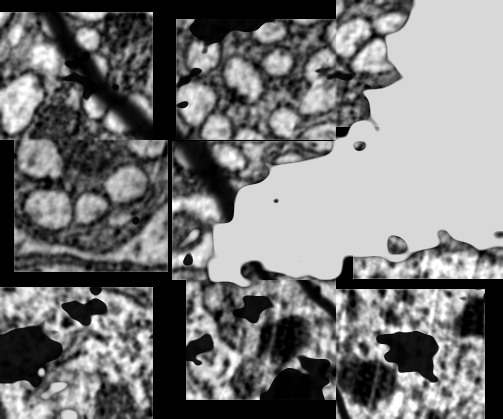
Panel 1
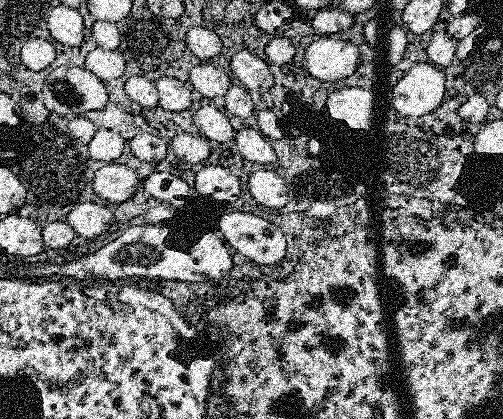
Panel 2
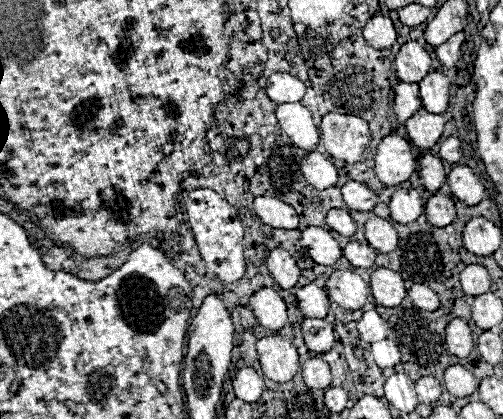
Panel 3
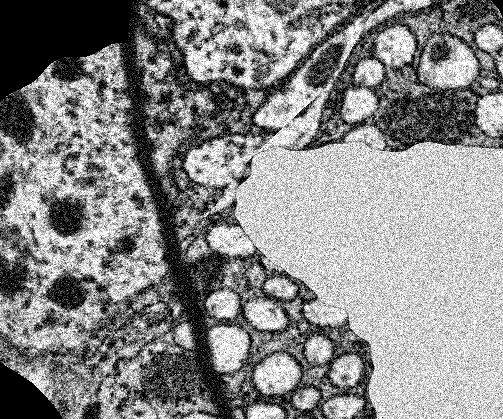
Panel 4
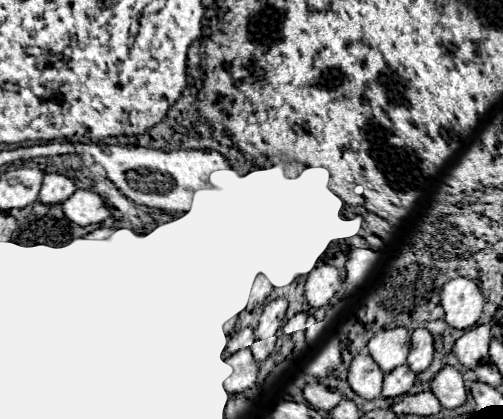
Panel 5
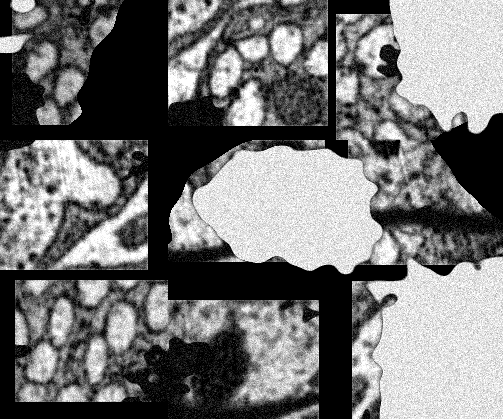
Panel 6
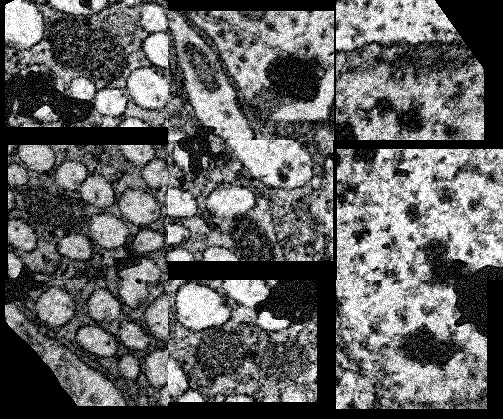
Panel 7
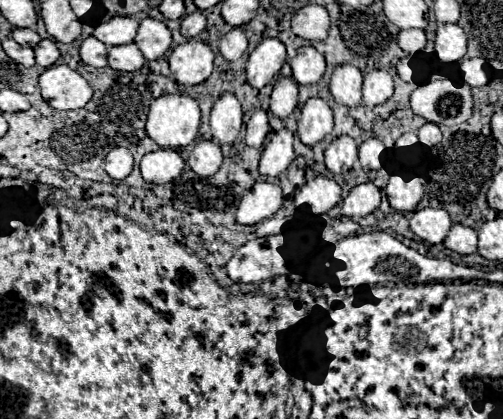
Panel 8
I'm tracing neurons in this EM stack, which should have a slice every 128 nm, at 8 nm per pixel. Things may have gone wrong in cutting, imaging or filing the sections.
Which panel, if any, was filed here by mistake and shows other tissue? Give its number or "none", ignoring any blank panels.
none

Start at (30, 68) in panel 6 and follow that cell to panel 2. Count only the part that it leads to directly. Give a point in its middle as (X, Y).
(162, 5)

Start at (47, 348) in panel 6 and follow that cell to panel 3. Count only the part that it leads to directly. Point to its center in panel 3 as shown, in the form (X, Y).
(316, 375)

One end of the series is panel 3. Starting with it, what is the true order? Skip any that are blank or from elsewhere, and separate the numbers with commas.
3, 7, 4, 8, 2, 5, 1, 6

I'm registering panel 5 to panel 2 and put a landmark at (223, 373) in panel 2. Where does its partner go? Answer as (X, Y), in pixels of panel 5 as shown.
(207, 61)

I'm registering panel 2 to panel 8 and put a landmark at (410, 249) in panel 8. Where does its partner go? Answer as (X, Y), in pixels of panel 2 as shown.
(112, 240)

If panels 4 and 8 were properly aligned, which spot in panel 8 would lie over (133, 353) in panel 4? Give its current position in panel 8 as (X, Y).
(70, 178)

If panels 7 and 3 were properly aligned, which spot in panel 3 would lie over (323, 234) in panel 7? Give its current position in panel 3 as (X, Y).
(215, 132)

